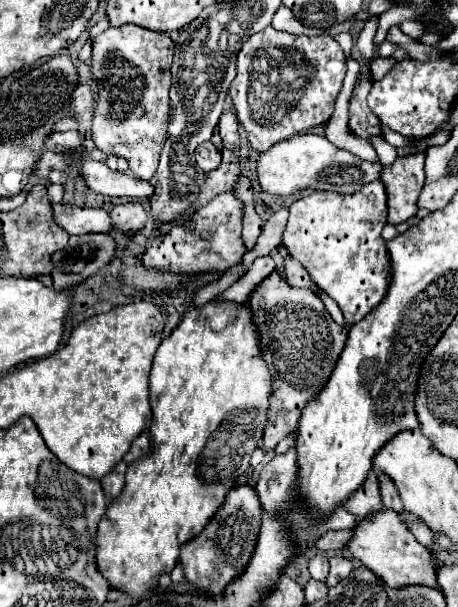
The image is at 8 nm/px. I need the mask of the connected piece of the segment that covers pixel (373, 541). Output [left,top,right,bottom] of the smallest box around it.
[346,510,438,588]

